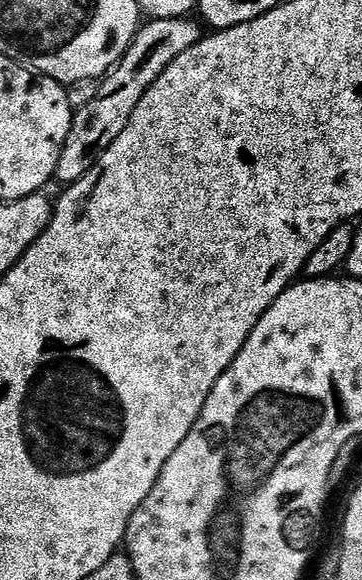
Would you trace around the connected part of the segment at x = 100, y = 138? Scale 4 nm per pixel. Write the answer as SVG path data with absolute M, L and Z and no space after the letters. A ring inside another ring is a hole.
M172 17L162 21L153 19L148 22L150 25L145 23L138 28L132 43L129 44L129 50L96 86L97 94L82 109L80 106L74 112L71 129L67 131L65 145L62 146L57 159L55 177L58 182L61 180L65 181L64 183L72 183L81 178L92 167L97 154L102 153L119 135L131 111L145 94L146 87L176 57L183 55L183 51L195 47L195 43L201 41L202 26L194 21L189 17Z

